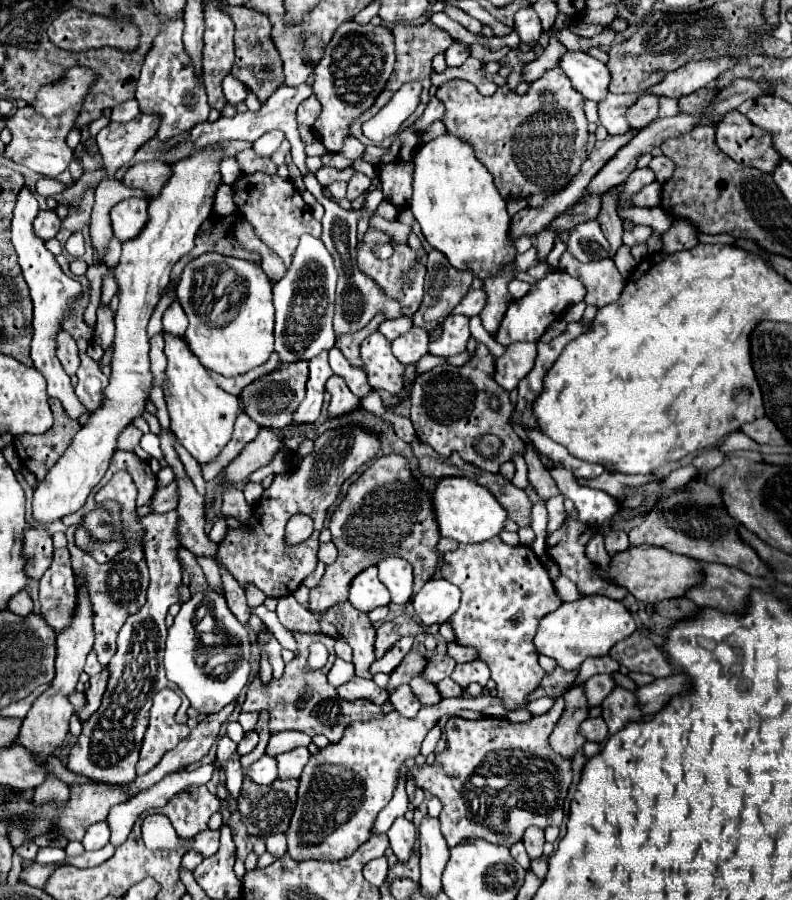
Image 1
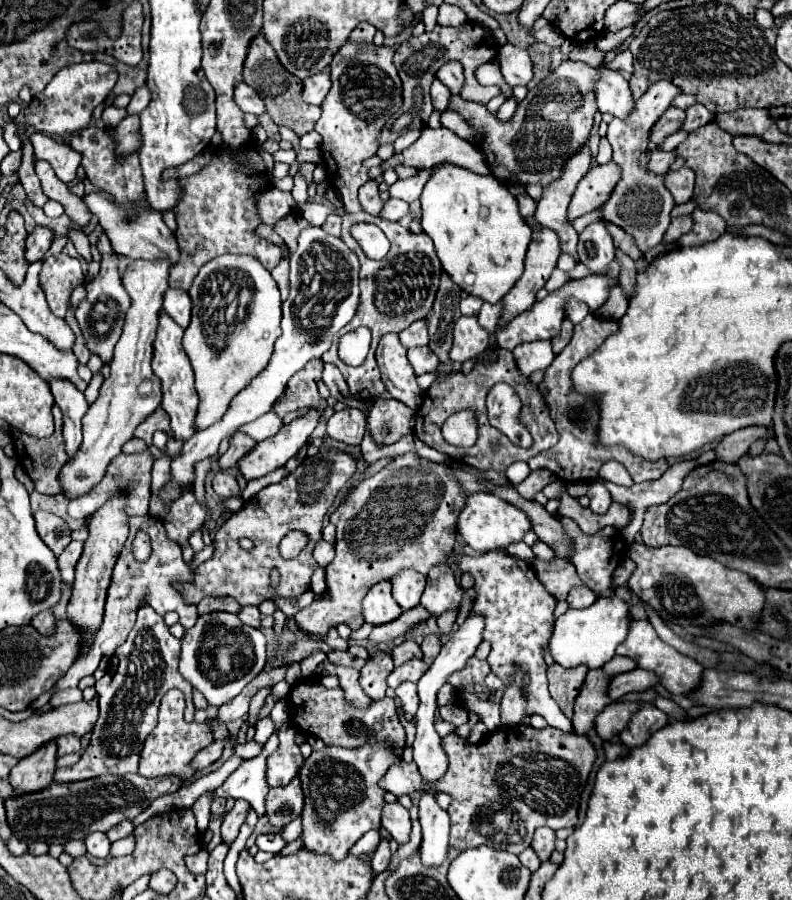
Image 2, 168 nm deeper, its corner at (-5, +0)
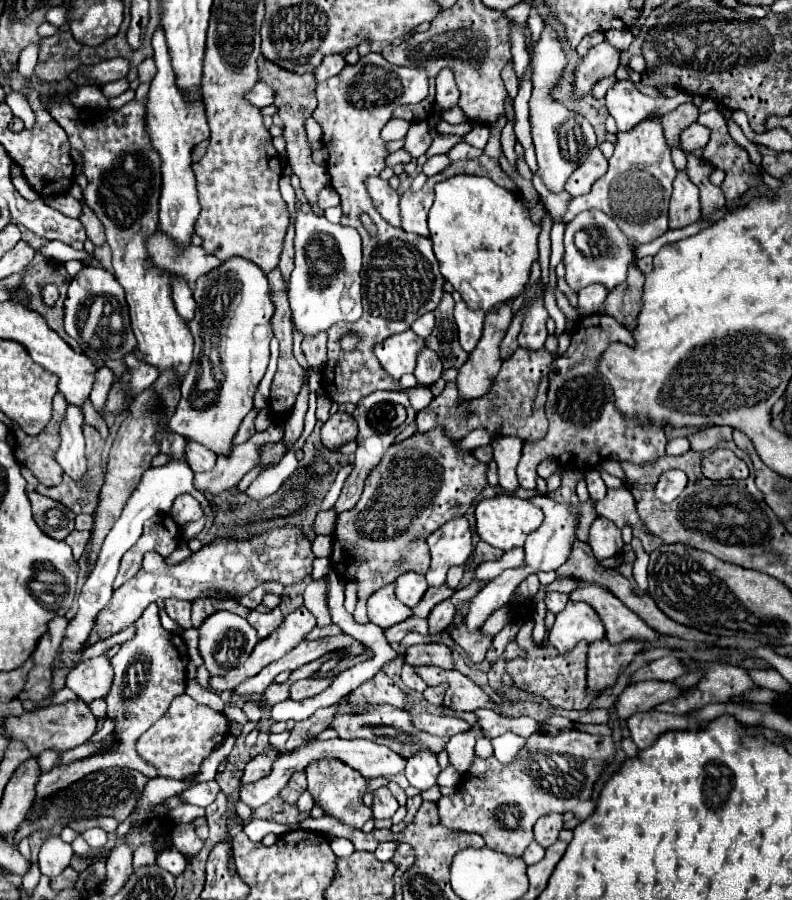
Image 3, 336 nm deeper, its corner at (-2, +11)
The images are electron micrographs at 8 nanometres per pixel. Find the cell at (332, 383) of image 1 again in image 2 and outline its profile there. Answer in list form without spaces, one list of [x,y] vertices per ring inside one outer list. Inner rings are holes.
[[[343,409],[327,421],[327,435],[347,445],[361,445],[365,435],[365,415],[359,409]]]

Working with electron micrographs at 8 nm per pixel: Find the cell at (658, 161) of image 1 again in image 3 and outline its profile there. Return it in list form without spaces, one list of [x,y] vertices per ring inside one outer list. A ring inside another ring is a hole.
[[[680,170],[674,180],[670,198],[670,228],[684,228],[700,218],[698,188],[690,182],[686,170]]]

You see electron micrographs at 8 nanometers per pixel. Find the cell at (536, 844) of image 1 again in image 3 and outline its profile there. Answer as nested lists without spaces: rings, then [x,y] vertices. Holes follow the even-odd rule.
[[[548,814],[542,816],[534,826],[534,840],[548,848],[558,840],[558,832],[562,830],[562,814]]]

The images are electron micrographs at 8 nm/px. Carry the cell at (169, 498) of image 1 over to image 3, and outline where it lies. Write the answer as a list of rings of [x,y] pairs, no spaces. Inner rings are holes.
[[[256,410],[248,412],[246,418],[242,420],[240,424],[240,430],[236,432],[236,438],[234,438],[234,444],[240,444],[240,442],[246,442],[256,430],[254,430],[254,418],[256,418]]]

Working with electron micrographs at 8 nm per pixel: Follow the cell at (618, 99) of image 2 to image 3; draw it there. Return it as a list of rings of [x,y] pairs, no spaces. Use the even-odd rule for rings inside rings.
[[[616,80],[606,92],[606,108],[614,116],[618,130],[630,130],[652,114],[664,116],[688,100],[692,100],[692,96],[684,92],[678,92],[674,98],[644,96],[630,80]]]

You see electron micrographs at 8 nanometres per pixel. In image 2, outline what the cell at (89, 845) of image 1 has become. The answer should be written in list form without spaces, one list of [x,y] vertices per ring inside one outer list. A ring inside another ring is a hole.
[[[91,833],[91,837],[85,839],[85,845],[87,845],[87,853],[95,855],[95,857],[107,857],[109,847],[111,847],[105,833]]]

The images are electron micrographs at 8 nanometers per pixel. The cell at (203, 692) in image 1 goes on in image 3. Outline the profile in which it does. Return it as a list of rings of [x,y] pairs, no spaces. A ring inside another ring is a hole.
[[[218,610],[216,614],[210,614],[202,626],[198,626],[198,652],[204,660],[206,670],[210,672],[210,676],[220,676],[228,670],[232,670],[232,666],[238,666],[240,662],[244,662],[244,658],[248,658],[248,654],[252,654],[256,642],[258,642],[258,634],[256,628],[252,628],[246,618],[240,618],[238,614],[232,614],[228,610]]]

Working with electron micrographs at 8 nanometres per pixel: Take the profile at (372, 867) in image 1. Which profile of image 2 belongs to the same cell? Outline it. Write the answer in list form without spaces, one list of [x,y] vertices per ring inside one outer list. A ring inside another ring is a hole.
[[[383,839],[383,841],[379,843],[379,847],[377,847],[377,851],[373,853],[373,863],[371,863],[371,867],[373,867],[375,873],[383,873],[383,869],[387,869],[389,861],[391,861],[389,843]]]

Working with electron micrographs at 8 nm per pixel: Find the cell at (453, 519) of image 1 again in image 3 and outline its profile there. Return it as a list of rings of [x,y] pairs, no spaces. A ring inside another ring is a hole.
[[[498,494],[494,498],[484,498],[476,504],[476,532],[478,536],[488,542],[490,546],[496,546],[500,550],[510,550],[516,546],[524,546],[526,536],[536,530],[542,520],[544,514],[540,508],[536,508],[534,504],[530,504],[528,500],[522,500],[518,496],[510,496],[510,494]]]

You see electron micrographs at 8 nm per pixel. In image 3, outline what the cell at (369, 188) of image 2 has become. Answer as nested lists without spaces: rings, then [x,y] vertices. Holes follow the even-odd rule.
[[[378,176],[368,178],[368,182],[364,182],[364,184],[368,186],[372,204],[382,214],[382,218],[386,222],[390,222],[392,226],[400,226],[400,214],[398,214],[400,196],[398,196],[398,192],[394,188],[390,188],[390,184]]]

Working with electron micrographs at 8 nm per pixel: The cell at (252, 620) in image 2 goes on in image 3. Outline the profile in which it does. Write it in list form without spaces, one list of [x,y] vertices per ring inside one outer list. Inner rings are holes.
[[[274,608],[270,612],[260,612],[260,610],[250,610],[248,618],[246,618],[256,630],[260,638],[266,638],[272,630],[276,630],[280,626],[280,622],[284,620],[280,608]]]

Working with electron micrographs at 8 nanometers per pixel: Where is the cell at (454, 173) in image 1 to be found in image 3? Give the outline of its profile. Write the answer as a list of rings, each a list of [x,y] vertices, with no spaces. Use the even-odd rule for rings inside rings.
[[[456,174],[452,178],[446,178],[444,182],[438,182],[434,186],[434,194],[436,198],[428,212],[434,254],[440,262],[442,276],[460,292],[468,308],[482,308],[486,312],[488,308],[520,296],[530,278],[532,262],[538,258],[536,240],[540,234],[540,226],[532,224],[528,208],[512,192],[504,190],[484,176]]]

